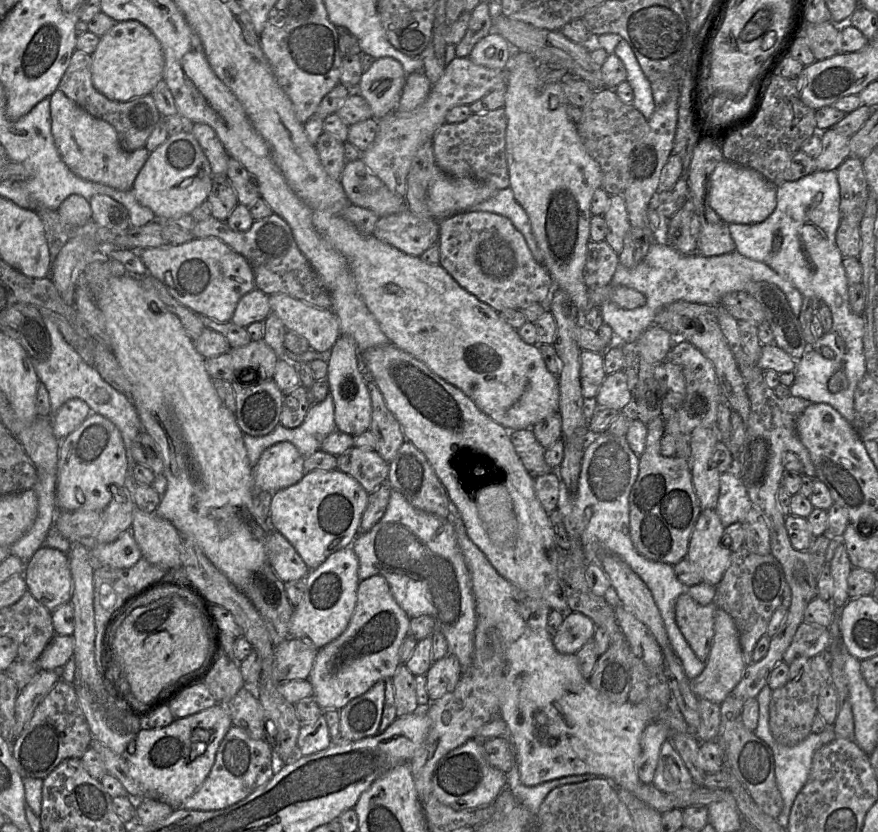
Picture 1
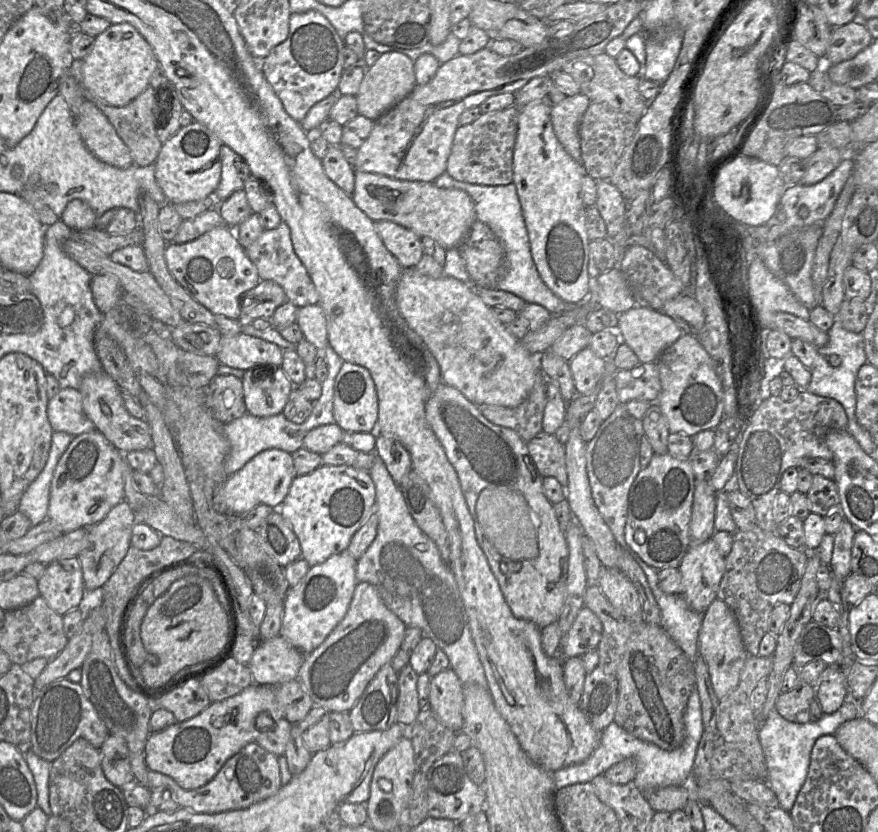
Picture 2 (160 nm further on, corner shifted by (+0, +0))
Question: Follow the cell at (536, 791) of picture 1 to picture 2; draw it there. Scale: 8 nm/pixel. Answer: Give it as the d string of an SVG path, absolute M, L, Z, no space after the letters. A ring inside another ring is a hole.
M695 689L688 698L684 712L684 724L686 737L683 744L676 750L667 751L653 743L633 736L623 727L612 722L600 733L599 743L587 759L552 772L555 788L560 789L575 783L590 782L593 778L604 774L607 769L626 758L635 760L636 775L633 782L643 795L658 788L687 785L693 778L695 756L704 732L701 702Z

